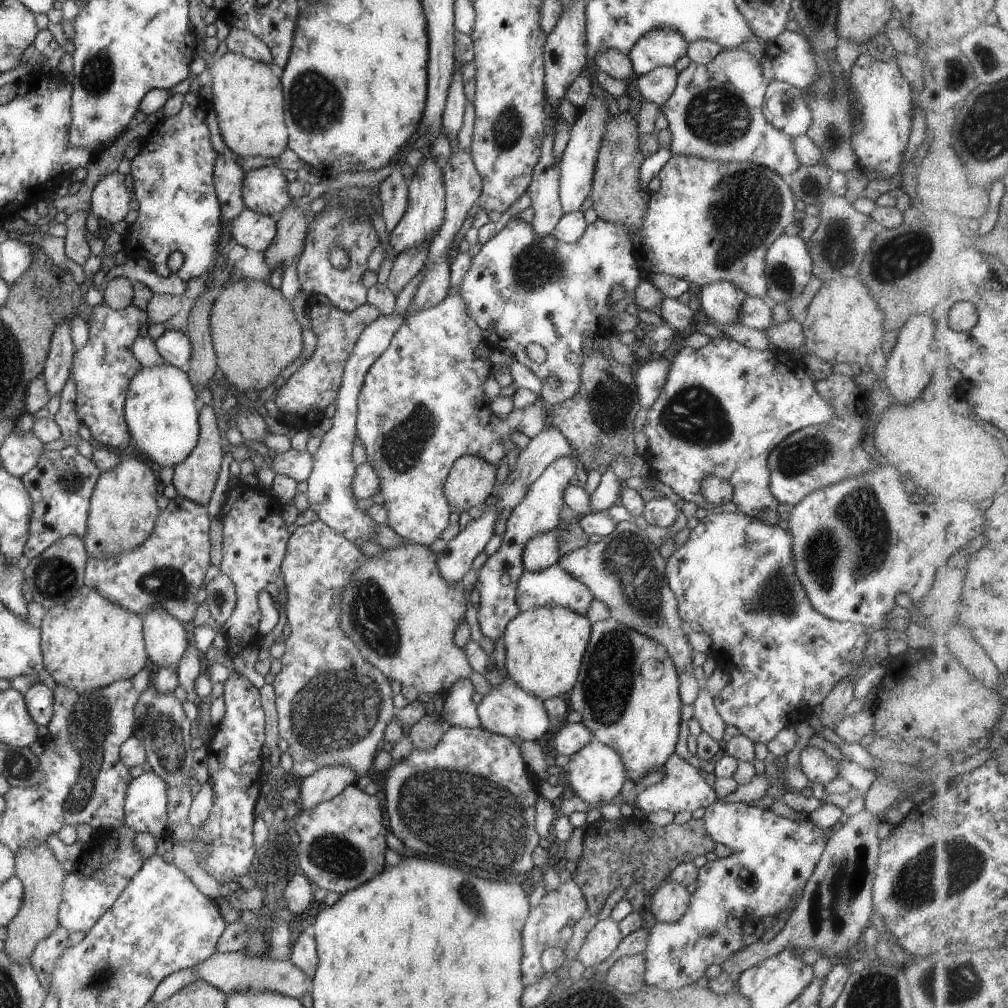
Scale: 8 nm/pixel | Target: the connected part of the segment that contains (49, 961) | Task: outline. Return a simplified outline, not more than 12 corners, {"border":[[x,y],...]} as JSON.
{"border":[[65,927],[31,952],[32,970],[45,991],[55,958],[71,943]]}

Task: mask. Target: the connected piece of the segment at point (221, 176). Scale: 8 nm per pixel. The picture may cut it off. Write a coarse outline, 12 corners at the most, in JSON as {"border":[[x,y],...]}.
{"border":[[216,154],[212,171],[220,222],[227,228],[244,208],[244,172]]}

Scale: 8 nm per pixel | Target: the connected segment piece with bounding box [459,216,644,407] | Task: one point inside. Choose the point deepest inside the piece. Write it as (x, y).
(520, 288)

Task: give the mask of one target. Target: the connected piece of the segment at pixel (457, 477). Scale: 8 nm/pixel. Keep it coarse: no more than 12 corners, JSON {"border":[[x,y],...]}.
{"border":[[459,456],[443,484],[449,507],[481,507],[496,467],[479,456]]}

